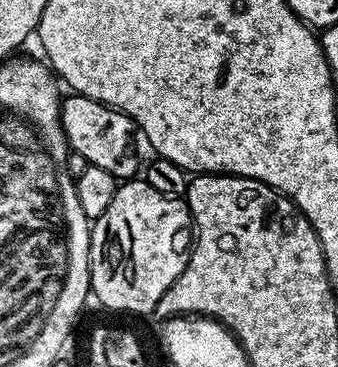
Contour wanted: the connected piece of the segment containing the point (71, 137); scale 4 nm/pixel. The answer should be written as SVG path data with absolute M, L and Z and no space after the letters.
M68 95L60 102L60 126L64 128L64 137L68 140L71 152L76 153L84 163L94 167L102 167L102 171L110 171L118 179L132 179L136 173L136 137L132 120L118 109L112 109L100 101L79 95Z

